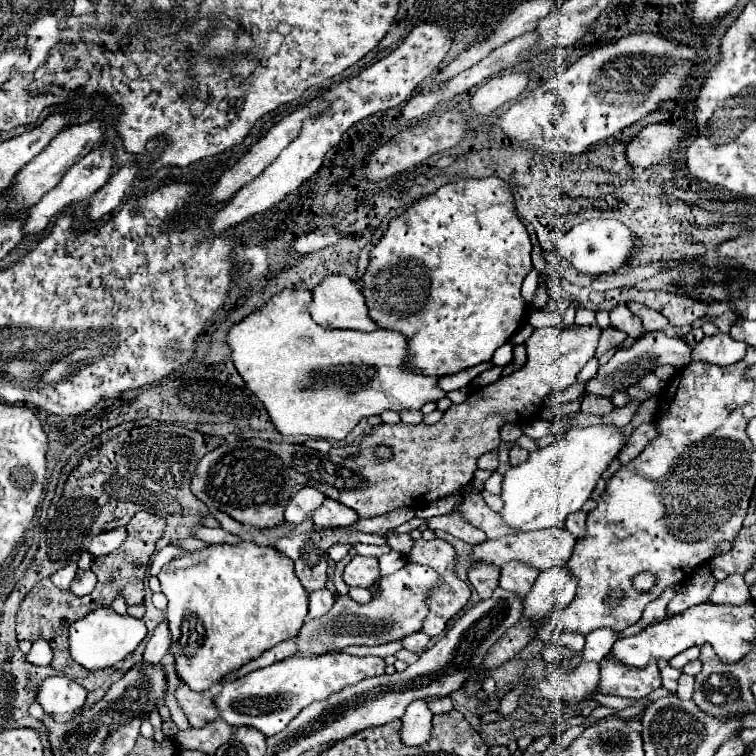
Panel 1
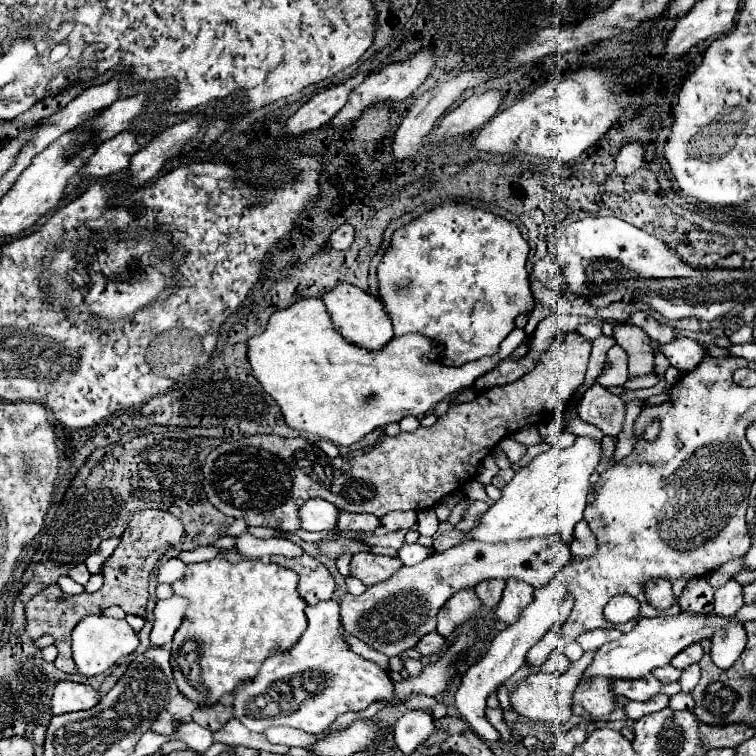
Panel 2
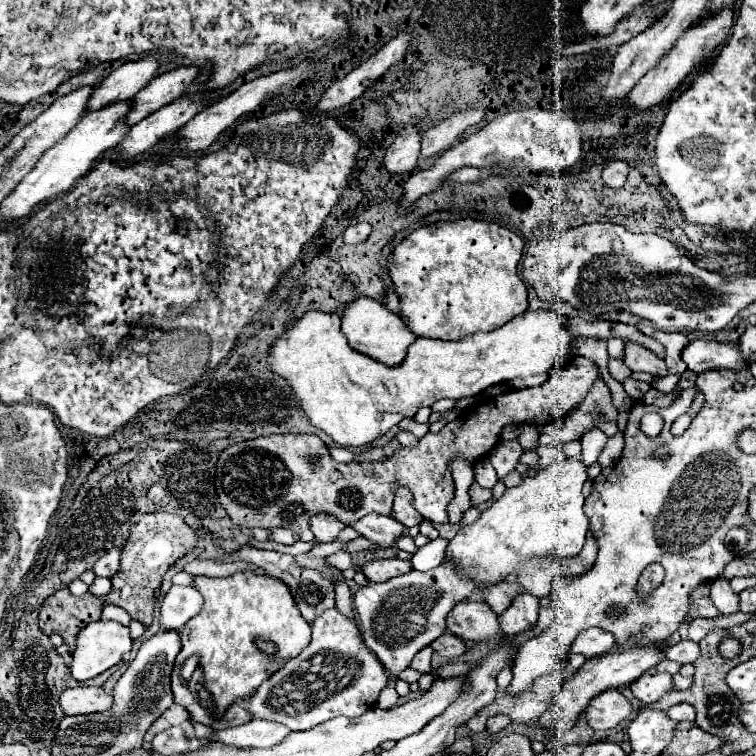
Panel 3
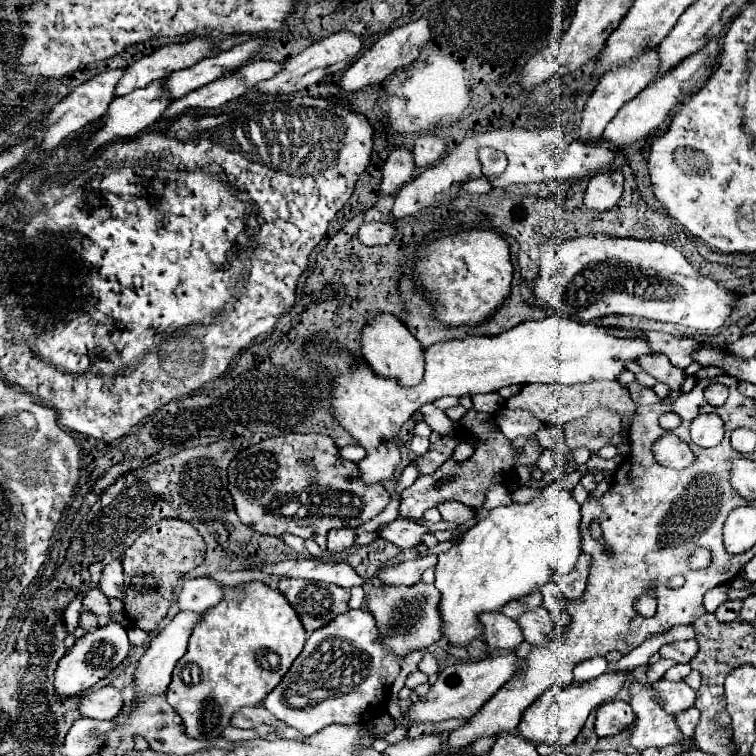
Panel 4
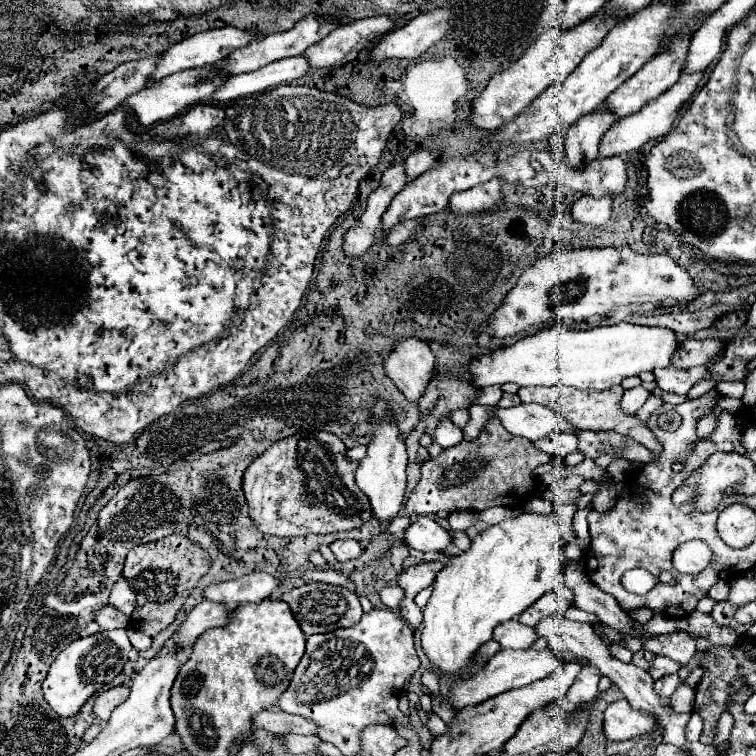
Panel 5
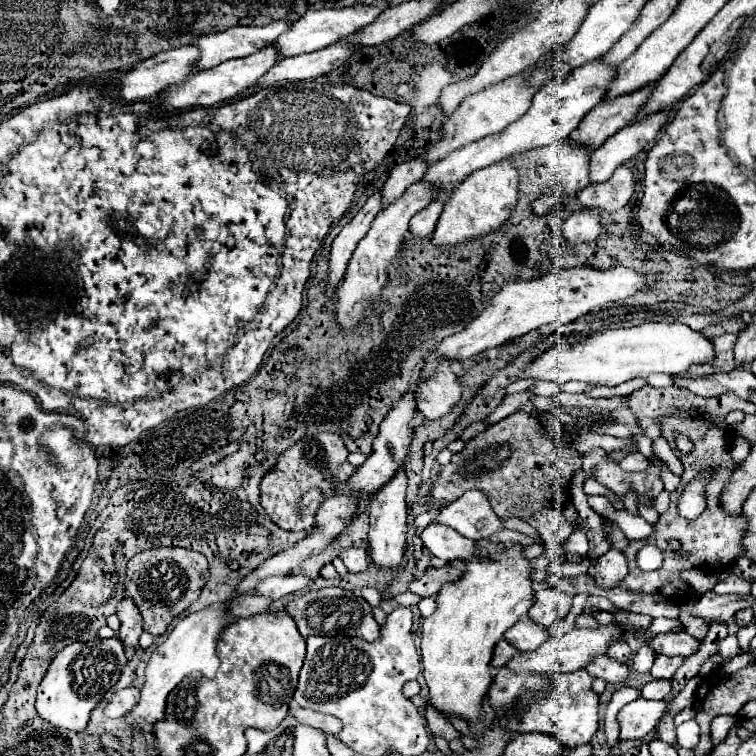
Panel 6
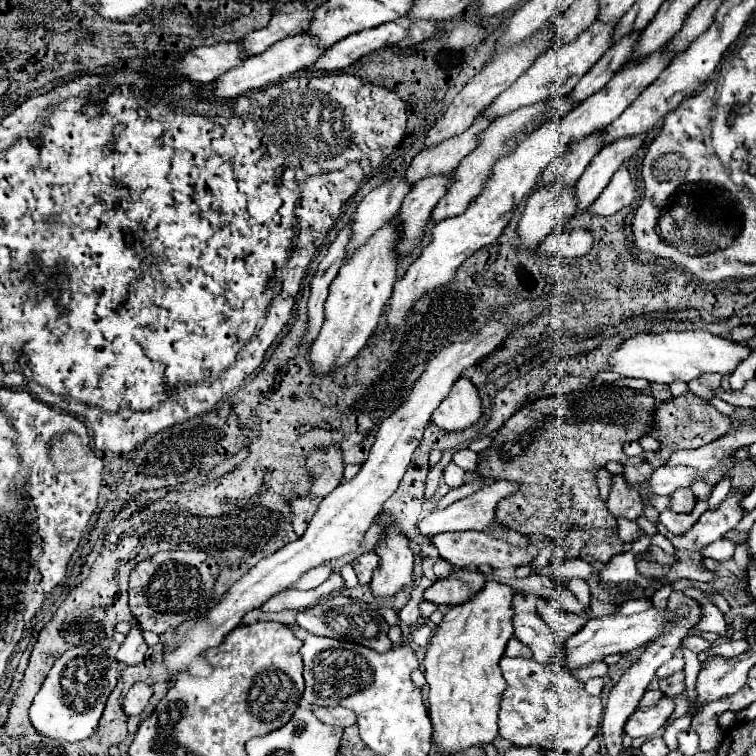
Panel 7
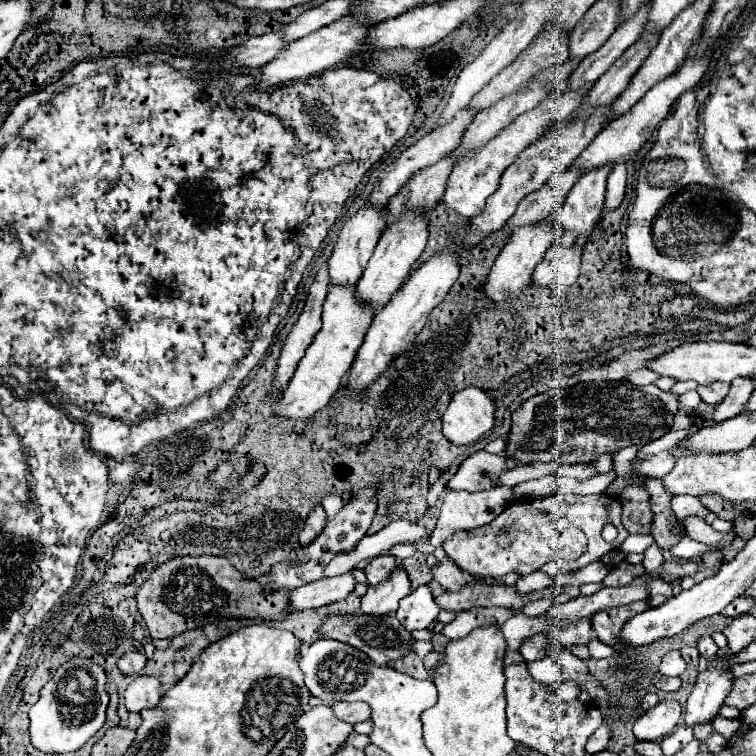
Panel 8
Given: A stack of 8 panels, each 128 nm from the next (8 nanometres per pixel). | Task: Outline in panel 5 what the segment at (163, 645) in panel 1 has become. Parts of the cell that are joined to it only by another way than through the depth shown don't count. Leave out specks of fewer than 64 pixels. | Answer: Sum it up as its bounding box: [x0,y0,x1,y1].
[204,572,278,606]

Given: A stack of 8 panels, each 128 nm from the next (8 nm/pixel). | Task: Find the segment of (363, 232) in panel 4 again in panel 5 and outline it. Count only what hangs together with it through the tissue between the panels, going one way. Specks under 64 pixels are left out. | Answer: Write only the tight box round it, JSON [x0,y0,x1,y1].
[386,218,424,244]

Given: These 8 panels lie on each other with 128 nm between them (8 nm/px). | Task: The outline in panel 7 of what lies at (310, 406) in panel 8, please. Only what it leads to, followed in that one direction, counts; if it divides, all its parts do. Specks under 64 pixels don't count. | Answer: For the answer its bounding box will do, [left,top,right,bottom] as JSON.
[308,220,398,376]

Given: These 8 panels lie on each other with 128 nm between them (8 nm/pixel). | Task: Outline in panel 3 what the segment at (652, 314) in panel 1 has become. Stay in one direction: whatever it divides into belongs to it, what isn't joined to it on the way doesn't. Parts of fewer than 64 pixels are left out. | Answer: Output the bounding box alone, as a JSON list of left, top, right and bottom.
[640,326,690,374]

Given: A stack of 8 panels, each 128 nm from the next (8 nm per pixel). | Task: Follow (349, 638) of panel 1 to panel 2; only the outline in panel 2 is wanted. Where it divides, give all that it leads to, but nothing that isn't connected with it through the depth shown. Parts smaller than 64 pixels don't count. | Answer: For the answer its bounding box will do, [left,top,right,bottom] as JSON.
[340,536,570,656]

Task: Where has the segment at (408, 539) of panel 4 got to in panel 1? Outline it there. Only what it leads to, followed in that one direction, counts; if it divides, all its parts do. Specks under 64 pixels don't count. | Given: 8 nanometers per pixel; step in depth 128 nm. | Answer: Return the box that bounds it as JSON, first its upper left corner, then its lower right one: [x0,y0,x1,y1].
[312,500,360,528]

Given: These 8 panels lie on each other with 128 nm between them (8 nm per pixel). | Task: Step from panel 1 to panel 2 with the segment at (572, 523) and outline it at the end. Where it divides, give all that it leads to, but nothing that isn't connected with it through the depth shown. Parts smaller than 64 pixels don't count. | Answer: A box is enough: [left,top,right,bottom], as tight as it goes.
[570,520,598,558]

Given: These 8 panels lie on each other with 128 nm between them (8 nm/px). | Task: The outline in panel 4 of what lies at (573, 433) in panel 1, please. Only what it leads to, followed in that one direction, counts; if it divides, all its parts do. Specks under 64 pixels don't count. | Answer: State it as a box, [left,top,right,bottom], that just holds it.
[434,480,580,648]

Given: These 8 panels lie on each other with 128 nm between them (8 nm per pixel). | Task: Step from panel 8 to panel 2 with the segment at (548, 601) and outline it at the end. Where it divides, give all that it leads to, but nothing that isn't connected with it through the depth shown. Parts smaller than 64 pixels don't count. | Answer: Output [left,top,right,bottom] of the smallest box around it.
[438,590,482,638]

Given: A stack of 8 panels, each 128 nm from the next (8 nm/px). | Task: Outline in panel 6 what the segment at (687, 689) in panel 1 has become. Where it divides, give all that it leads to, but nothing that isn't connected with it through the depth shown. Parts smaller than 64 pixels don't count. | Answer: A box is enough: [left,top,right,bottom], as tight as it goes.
[676,720,698,750]

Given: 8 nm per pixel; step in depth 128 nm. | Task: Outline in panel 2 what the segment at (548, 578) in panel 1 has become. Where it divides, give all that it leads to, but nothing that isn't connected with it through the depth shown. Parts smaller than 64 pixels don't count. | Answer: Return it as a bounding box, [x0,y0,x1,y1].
[456,578,572,742]

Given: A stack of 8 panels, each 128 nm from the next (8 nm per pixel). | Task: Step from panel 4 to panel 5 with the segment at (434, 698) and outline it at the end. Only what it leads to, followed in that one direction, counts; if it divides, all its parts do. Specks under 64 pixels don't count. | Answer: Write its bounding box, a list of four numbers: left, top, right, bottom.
[452,646,564,710]

